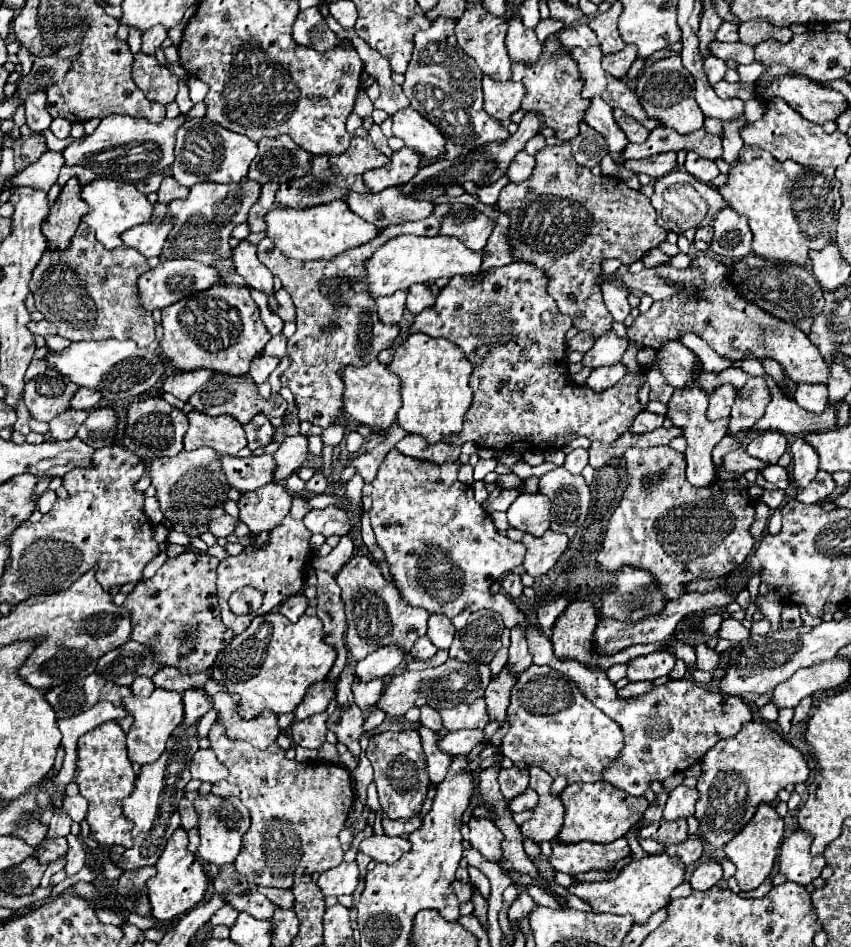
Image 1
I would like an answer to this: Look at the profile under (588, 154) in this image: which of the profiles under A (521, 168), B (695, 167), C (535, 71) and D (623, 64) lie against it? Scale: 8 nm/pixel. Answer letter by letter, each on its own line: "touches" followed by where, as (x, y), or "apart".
A: apart
B: apart
C: touches (578, 131)
D: apart

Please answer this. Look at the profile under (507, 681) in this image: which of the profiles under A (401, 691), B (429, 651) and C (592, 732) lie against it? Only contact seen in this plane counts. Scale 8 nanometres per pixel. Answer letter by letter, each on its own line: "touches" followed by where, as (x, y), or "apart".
A: touches (486, 687)
B: apart
C: touches (509, 698)

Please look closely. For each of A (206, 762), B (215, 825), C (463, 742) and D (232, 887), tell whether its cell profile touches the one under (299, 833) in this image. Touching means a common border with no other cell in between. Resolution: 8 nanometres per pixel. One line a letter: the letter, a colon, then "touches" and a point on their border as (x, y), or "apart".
A: touches (220, 763)
B: touches (248, 813)
C: apart
D: touches (244, 876)

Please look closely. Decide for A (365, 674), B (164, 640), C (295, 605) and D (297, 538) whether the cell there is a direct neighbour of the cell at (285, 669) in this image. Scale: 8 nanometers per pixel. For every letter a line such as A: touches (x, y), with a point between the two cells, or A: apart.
A: apart
B: touches (222, 650)
C: touches (288, 618)
D: touches (254, 617)

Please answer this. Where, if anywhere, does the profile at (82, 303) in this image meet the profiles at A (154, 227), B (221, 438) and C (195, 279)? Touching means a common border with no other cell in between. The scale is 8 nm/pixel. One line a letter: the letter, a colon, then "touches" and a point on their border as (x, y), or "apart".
A: touches (137, 250)
B: apart
C: touches (137, 292)

